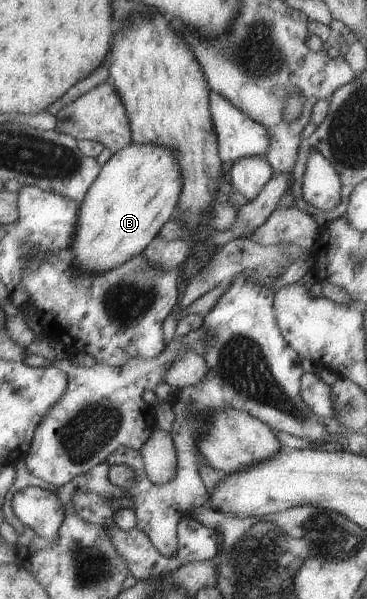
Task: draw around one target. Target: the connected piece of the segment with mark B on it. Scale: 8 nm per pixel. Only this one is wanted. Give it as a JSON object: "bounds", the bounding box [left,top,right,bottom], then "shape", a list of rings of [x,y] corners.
{"bounds":[68,143,182,274],"shape":[[[131,143],[114,152],[79,204],[74,242],[68,248],[72,264],[84,274],[100,274],[141,254],[163,224],[174,217],[182,186],[176,152],[160,144]]]}

